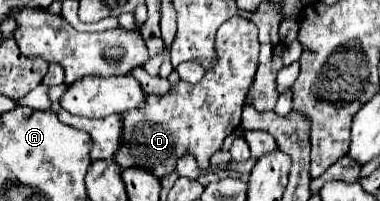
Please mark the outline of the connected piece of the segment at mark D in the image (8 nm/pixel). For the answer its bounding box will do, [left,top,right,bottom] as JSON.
[114,16,258,180]

